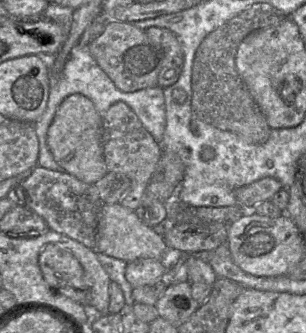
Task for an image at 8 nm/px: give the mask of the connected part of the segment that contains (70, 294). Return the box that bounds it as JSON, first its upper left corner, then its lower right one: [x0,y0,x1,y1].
[38,243,89,308]

